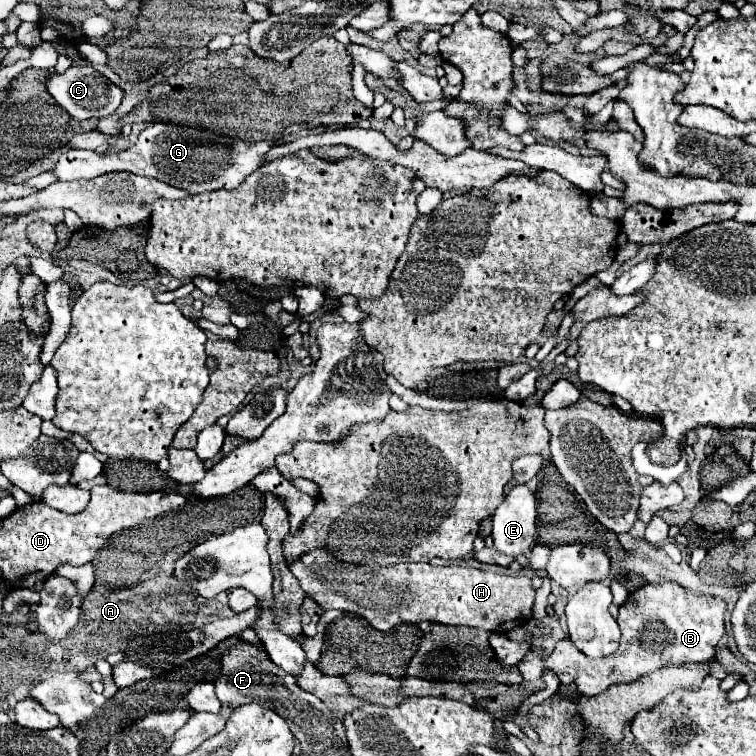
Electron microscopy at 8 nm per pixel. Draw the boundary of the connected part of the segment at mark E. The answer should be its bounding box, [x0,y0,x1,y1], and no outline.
[493,486,537,558]

